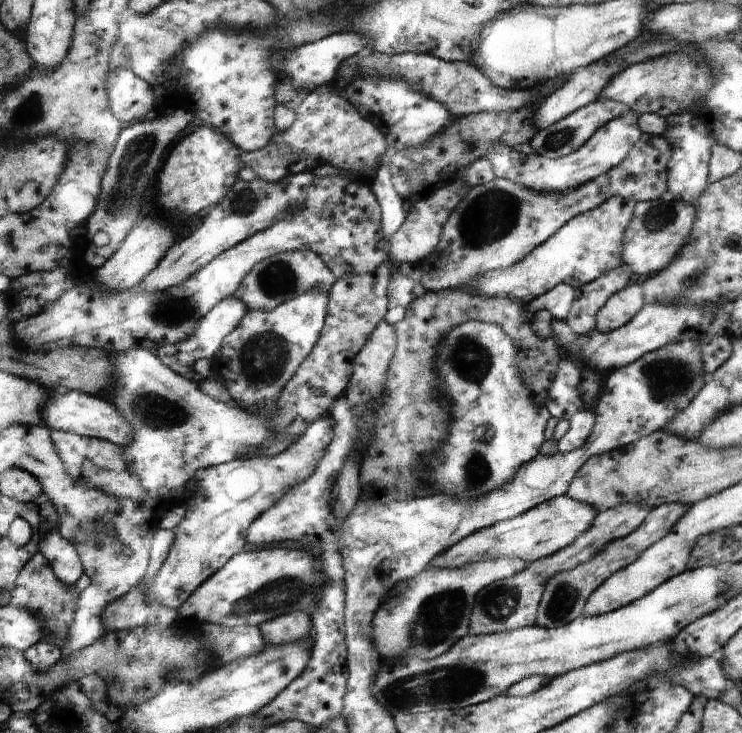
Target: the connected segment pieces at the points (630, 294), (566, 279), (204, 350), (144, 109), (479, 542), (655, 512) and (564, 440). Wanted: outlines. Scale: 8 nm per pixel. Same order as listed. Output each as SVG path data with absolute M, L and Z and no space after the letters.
M638 284L625 286L609 298L608 304L597 314L596 329L608 334L614 329L628 324L644 308L642 288Z
M621 196L610 197L608 201L600 206L579 214L558 232L550 237L548 241L536 248L528 257L522 258L508 268L498 270L489 277L481 277L471 281L468 285L460 288L466 292L486 292L490 296L498 298L510 298L514 302L526 305L531 300L542 296L545 292L552 290L556 284L568 284L568 286L588 285L596 281L604 273L620 266L624 259L625 232L632 224L634 209L637 200L625 199Z
M226 298L226 302L222 302L222 306L218 306L218 310L212 310L208 316L206 316L206 322L202 322L198 334L194 334L194 338L186 340L184 344L178 344L178 346L162 346L158 350L158 356L168 364L168 366L174 366L174 370L178 370L180 374L188 376L188 378L200 378L200 376L194 376L194 364L200 360L200 358L212 358L218 348L220 348L220 342L226 334L230 334L238 324L240 320L244 318L246 314L246 306L244 302L236 300L236 298Z
M112 70L108 78L110 100L114 106L114 114L122 118L122 122L152 121L152 110L156 108L156 92L144 82L144 78L136 76L132 70Z
M569 494L560 495L518 514L510 520L493 524L491 527L470 534L469 537L458 542L458 546L452 546L450 550L446 550L446 554L440 553L438 558L434 558L432 566L436 566L438 570L462 568L472 562L482 562L488 558L505 556L522 559L529 563L534 562L572 545L593 525L597 513L595 507L578 502L578 499L570 498Z
M672 503L660 506L654 506L652 512L645 518L644 524L640 528L630 533L628 537L612 541L597 557L592 558L590 562L563 570L558 573L552 581L549 581L545 594L541 598L536 614L536 626L553 629L559 626L564 626L572 622L575 618L580 617L585 612L585 606L589 602L589 597L609 577L619 570L625 569L626 566L633 564L637 558L649 549L655 542L661 541L666 534L670 533L674 526L678 524L686 516L690 510L690 505Z
M583 407L569 418L569 422L568 430L557 441L560 452L568 452L576 450L576 448L582 448L584 442L590 438L596 417L588 408Z

